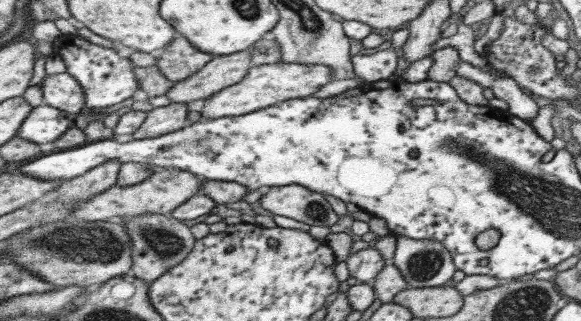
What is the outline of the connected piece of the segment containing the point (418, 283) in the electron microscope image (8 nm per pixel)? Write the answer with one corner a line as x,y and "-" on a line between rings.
395,236
395,250
390,263
402,275
404,282
410,288
442,287
446,280
452,278
455,266
450,253
442,244
430,239
409,239
407,236

